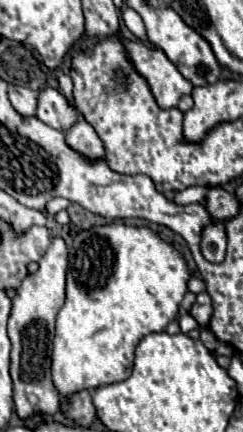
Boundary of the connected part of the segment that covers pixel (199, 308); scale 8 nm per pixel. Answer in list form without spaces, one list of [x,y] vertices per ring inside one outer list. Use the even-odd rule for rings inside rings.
[[[207,292],[197,294],[197,300],[195,300],[193,308],[189,310],[189,314],[199,322],[199,326],[209,326],[209,320],[213,316],[213,302],[209,300]]]

